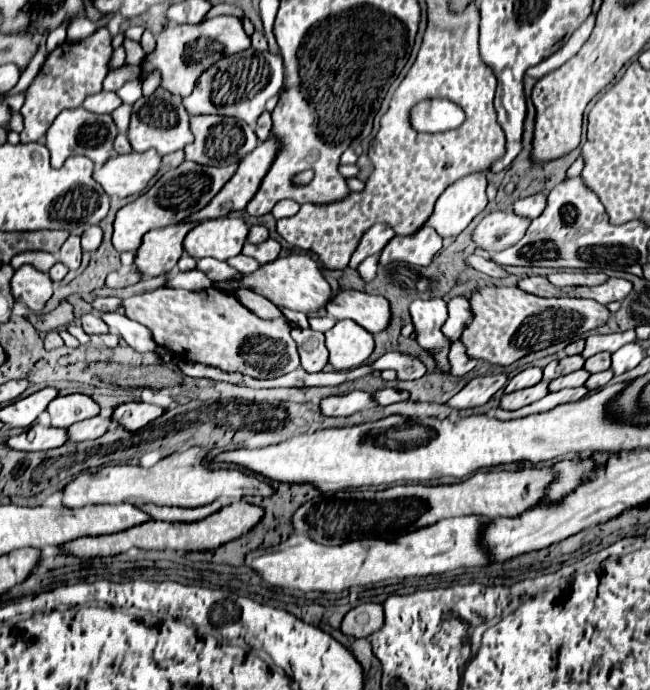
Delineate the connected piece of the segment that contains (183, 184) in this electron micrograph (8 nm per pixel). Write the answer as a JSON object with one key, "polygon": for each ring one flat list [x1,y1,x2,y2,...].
{"polygon":[[184,161,180,167,168,169,146,193,142,193,136,201,124,205,116,213,114,235,112,235,114,249,118,253,124,253,124,251,136,253,142,237,148,231,176,225,184,219,188,219,192,213,204,209,212,201,212,197,216,197,216,193,232,179,236,169,238,169,238,163,228,165,228,167,202,167,202,165,196,165,192,161]]}

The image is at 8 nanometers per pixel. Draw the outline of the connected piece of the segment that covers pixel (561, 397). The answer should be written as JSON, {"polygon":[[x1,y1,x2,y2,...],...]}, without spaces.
{"polygon":[[576,387,576,389,564,389,564,391,556,391,556,393,548,393,544,399,528,405,528,407,522,407,522,409,516,409,516,411,504,411,504,409,496,409,494,417,500,419,500,421,510,421,510,419,520,419,520,417,528,417,528,415,534,415,534,413,542,413,542,411,550,411,554,409,556,405,562,405,562,403,570,403,570,401,578,401,586,395,586,387]]}

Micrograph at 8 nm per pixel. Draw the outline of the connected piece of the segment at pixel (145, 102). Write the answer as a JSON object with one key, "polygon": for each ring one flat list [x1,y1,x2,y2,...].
{"polygon":[[156,89,154,95,150,95,150,97,140,97,134,103,130,129,128,129,128,139,132,143,132,149,136,153,156,149,160,155,168,155,168,153,184,149,188,143,194,141,188,119,190,119,190,115,186,115,182,99,178,95,166,93,166,89]]}

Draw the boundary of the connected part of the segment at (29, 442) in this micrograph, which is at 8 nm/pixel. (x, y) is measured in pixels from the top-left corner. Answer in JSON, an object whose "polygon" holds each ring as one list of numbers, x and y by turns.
{"polygon":[[32,425,22,435,10,437,8,447,16,451,48,451,54,447,60,447,68,441,66,429,52,429,42,425]]}

